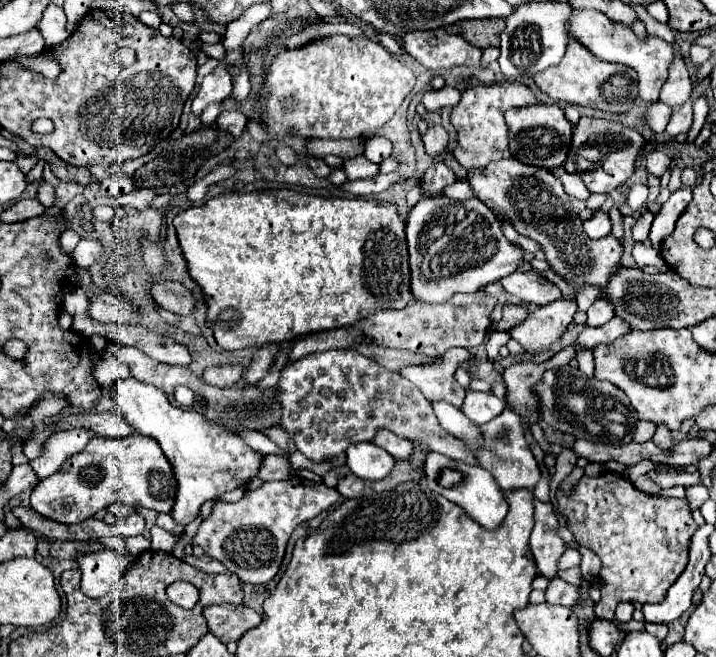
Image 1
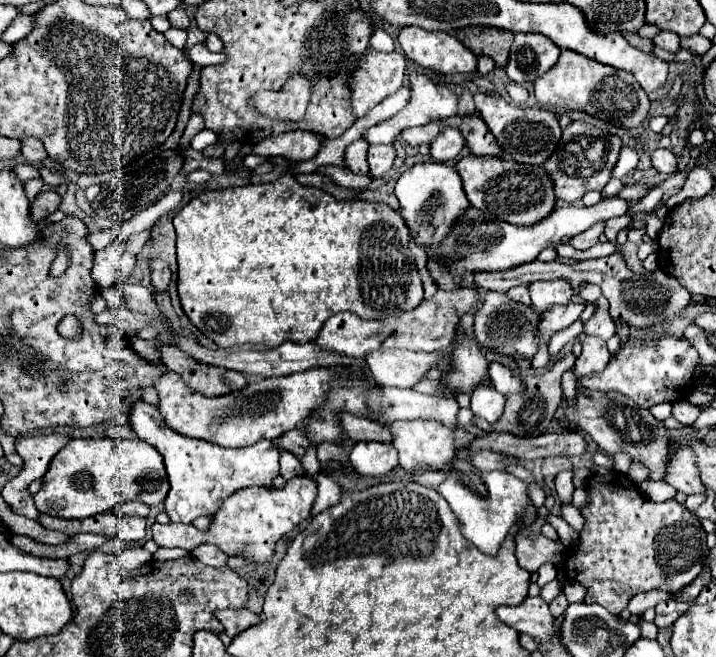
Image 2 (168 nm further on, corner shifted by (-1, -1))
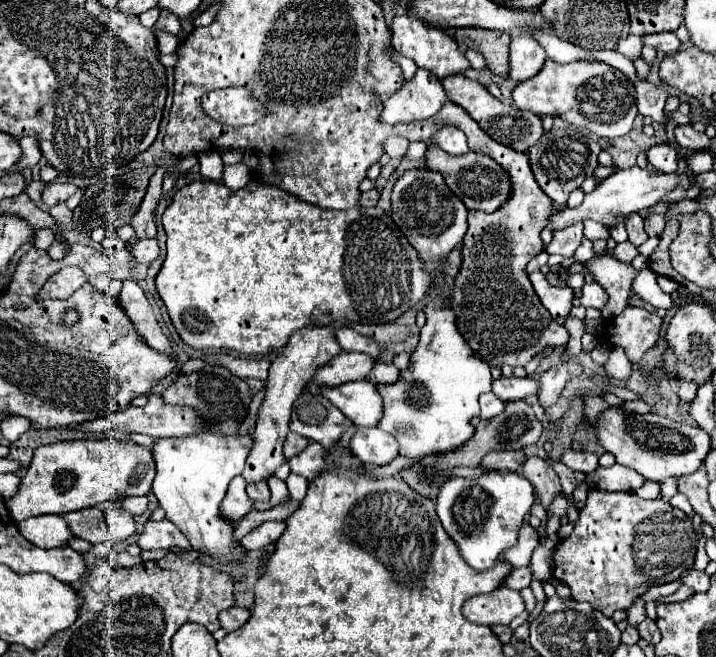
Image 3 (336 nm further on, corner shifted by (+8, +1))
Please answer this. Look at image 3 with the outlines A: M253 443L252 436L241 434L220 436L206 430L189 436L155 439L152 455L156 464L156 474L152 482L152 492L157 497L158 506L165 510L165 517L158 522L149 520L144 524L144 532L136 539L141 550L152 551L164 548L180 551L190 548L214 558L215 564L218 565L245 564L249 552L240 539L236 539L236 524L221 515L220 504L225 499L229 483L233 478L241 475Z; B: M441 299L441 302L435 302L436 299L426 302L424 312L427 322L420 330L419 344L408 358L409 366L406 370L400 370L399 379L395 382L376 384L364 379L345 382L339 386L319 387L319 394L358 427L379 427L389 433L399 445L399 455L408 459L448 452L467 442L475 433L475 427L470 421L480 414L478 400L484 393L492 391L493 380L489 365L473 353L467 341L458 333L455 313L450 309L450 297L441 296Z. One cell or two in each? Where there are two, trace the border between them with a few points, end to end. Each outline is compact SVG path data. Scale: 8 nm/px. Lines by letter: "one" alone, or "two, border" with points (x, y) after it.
A: two, border (165, 517), (182, 533), (188, 547)
B: two, border (376, 384), (376, 392), (381, 399), (382, 405), (381, 417), (377, 422), (378, 426)

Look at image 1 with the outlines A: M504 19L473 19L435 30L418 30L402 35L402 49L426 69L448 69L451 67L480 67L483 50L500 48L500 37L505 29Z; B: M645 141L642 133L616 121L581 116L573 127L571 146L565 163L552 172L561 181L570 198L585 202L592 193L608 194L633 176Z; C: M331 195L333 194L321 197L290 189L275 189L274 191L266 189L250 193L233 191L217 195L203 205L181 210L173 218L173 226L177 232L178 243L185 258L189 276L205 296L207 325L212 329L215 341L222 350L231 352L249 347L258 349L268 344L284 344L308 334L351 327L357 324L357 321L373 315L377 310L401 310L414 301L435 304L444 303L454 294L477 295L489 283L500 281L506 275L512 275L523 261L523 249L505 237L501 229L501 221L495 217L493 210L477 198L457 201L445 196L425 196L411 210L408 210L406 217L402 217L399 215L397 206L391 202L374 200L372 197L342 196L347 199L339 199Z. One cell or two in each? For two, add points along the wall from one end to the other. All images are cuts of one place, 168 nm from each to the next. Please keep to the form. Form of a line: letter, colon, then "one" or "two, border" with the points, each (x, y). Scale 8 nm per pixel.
A: two, border (445, 30), (458, 34), (466, 42), (482, 50)
B: two, border (561, 166), (567, 171), (576, 174), (591, 194)
C: two, border (404, 217), (404, 232), (409, 265), (409, 289), (416, 300)

